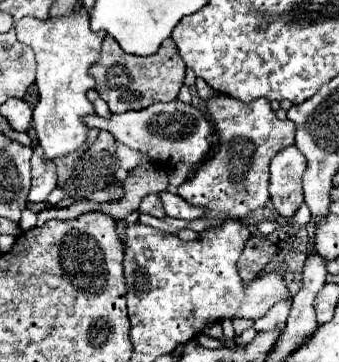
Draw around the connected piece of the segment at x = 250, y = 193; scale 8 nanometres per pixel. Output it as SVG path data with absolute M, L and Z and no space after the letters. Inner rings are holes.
M221 95L211 99L207 107L215 119L219 151L191 179L177 187L177 195L195 207L205 207L205 217L229 215L247 219L255 209L269 203L269 161L293 143L295 125L289 119L277 119L267 99L241 103L229 95Z

